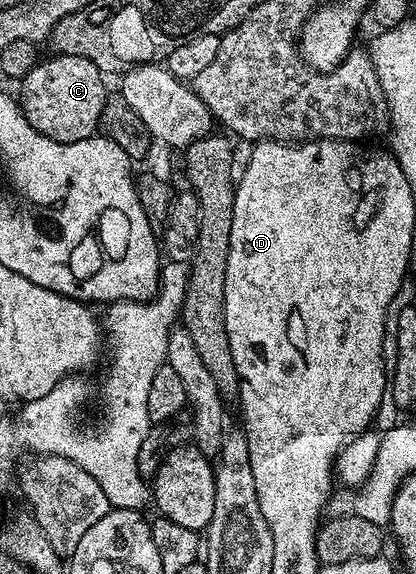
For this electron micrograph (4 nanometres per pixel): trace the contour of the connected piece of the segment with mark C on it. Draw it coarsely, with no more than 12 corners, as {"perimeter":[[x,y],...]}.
{"perimeter":[[90,58],[41,59],[18,103],[38,134],[97,135],[110,99]]}

